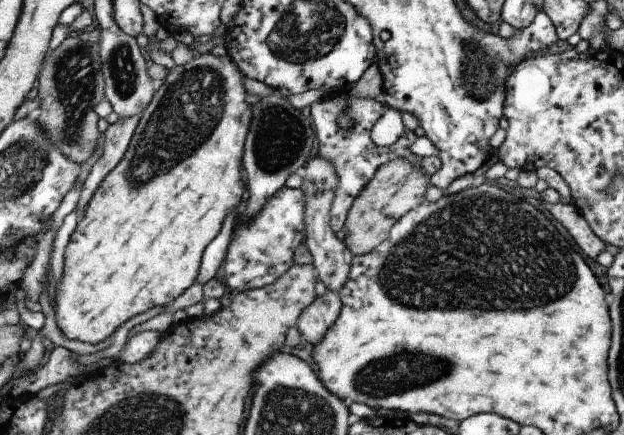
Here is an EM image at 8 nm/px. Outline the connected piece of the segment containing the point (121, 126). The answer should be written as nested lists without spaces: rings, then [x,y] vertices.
[[[144,113],[135,115],[135,117],[129,117],[129,119],[119,118],[117,122],[103,133],[107,147],[105,147],[105,155],[99,159],[99,163],[93,168],[91,177],[85,183],[83,197],[78,205],[83,214],[94,199],[95,193],[106,182],[107,177],[113,174],[113,171],[117,169],[123,158],[126,157],[143,116]]]

